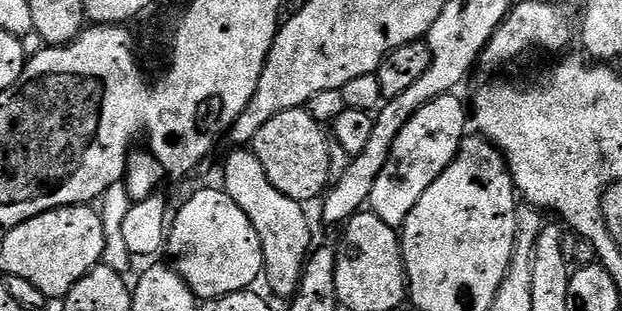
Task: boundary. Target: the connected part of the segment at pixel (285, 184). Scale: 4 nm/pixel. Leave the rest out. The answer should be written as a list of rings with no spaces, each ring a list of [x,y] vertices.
[[[305,109],[285,111],[276,113],[276,117],[256,133],[252,144],[254,156],[264,165],[264,173],[268,173],[268,181],[272,181],[284,197],[292,197],[303,205],[310,205],[314,198],[317,200],[331,182],[328,135],[322,131],[325,131],[323,124],[317,123]]]

